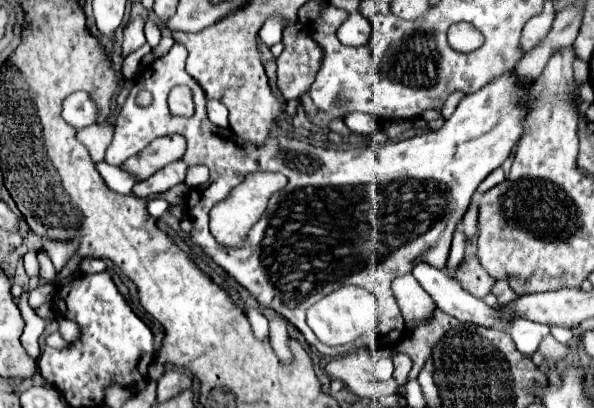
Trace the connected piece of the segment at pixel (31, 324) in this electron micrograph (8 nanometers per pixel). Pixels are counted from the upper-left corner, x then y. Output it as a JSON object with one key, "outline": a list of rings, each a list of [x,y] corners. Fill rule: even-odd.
{"outline":[[[22,292],[20,294],[20,302],[18,302],[18,308],[20,308],[22,318],[26,322],[24,334],[22,334],[22,344],[24,344],[24,348],[28,348],[28,354],[32,358],[38,358],[40,356],[40,344],[42,344],[42,338],[44,338],[46,322],[40,316],[36,316],[34,310],[30,308],[28,304],[29,292]]]}

